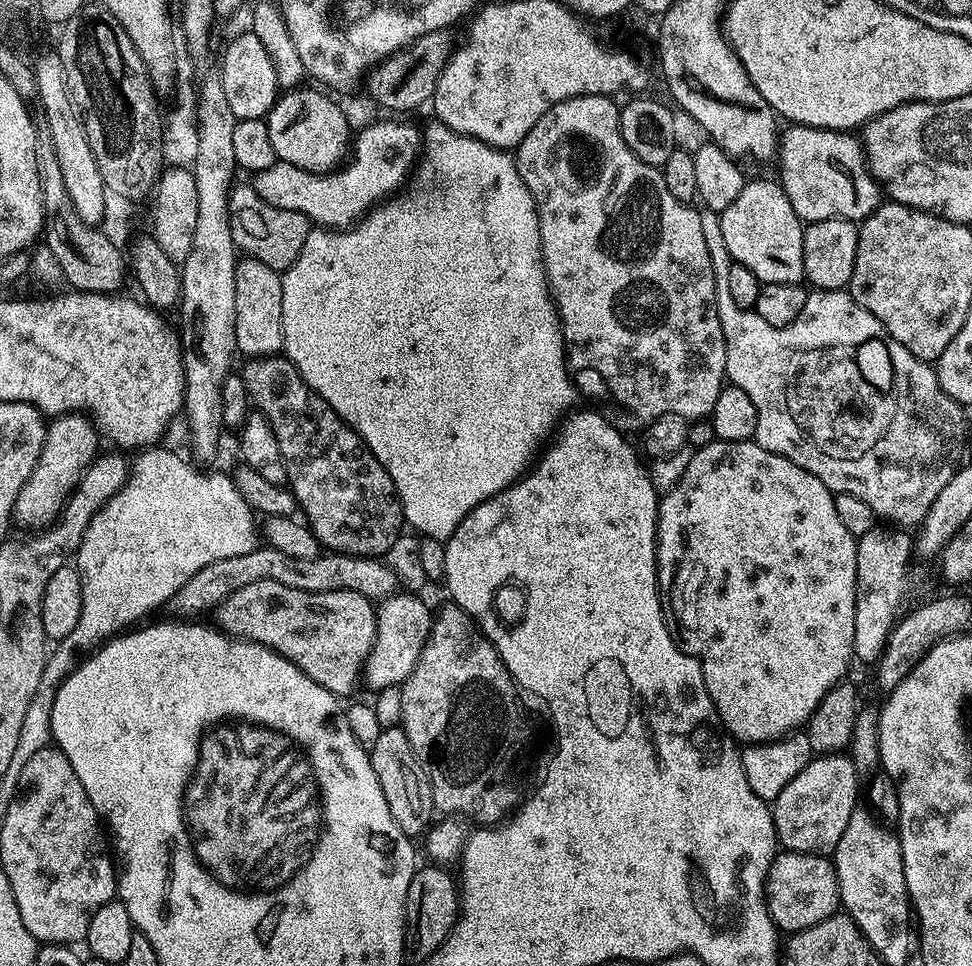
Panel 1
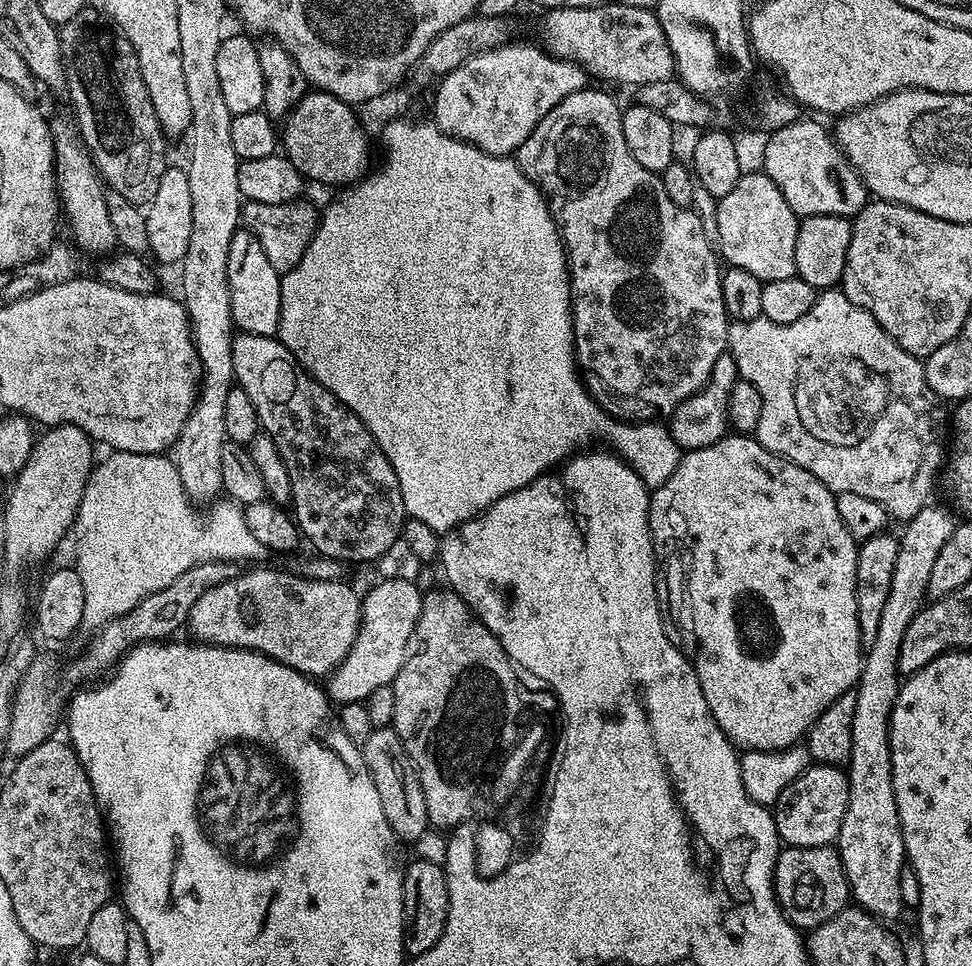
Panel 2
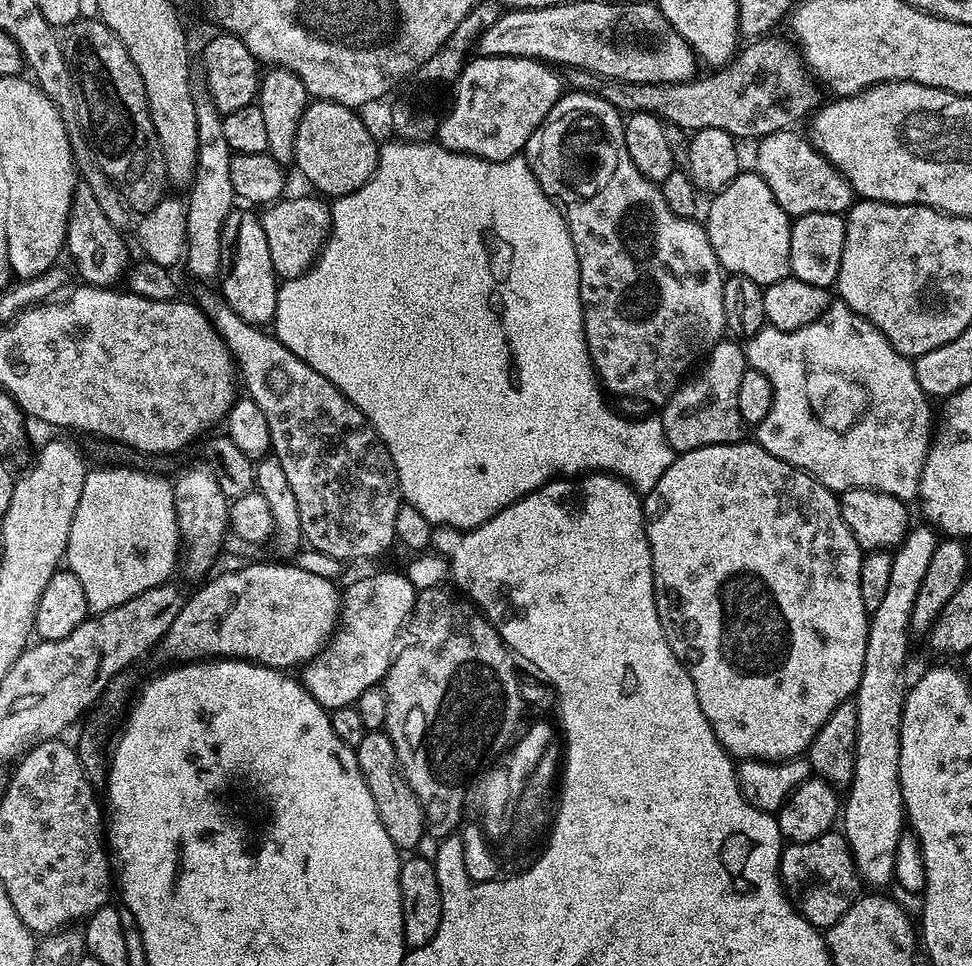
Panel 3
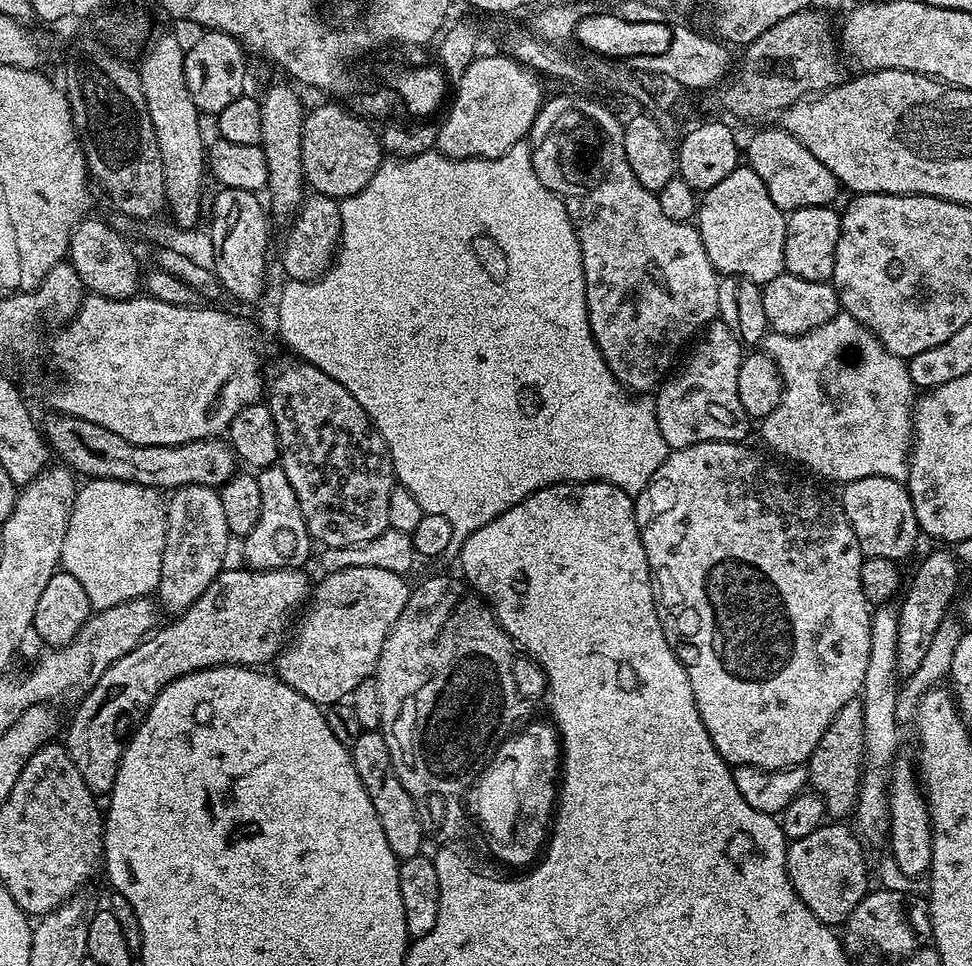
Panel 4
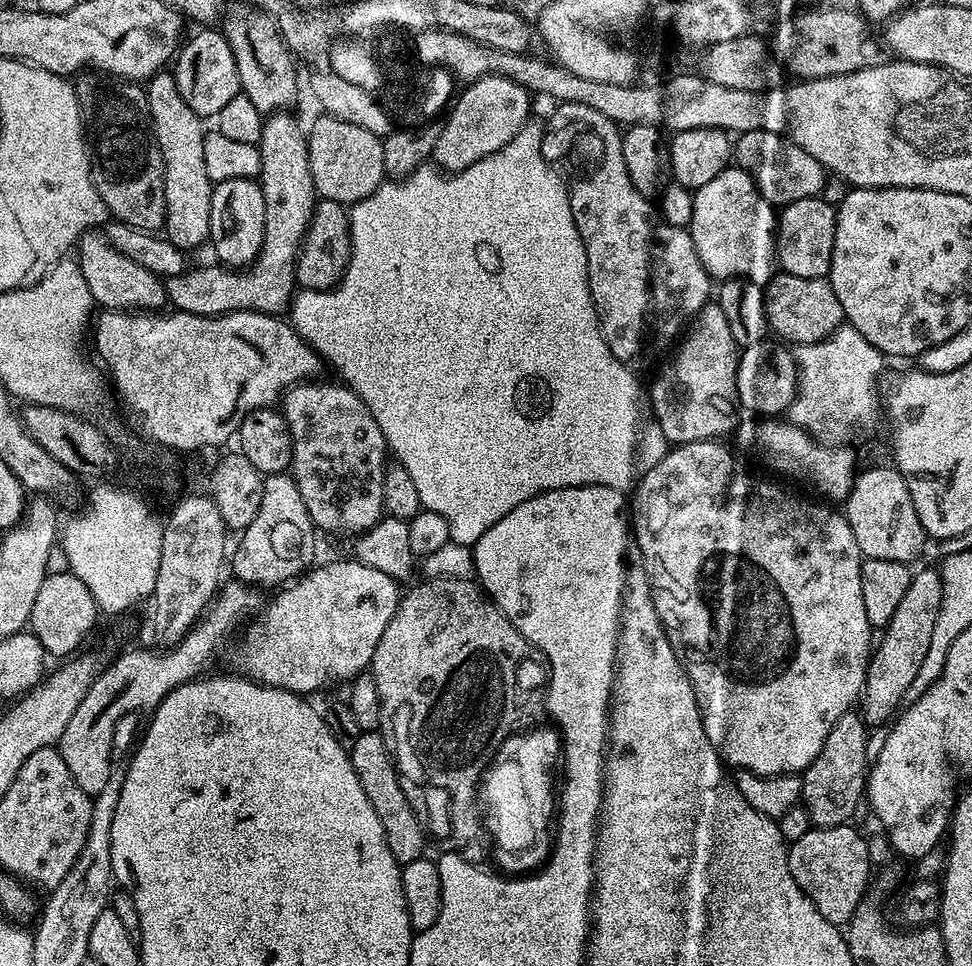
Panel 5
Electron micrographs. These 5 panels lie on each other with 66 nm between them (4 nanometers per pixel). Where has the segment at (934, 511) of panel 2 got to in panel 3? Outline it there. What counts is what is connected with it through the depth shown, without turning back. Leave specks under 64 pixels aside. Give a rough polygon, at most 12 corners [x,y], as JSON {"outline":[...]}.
{"outline":[[931,527],[894,549],[856,687],[842,834],[892,884],[906,817],[898,762],[914,598]]}

